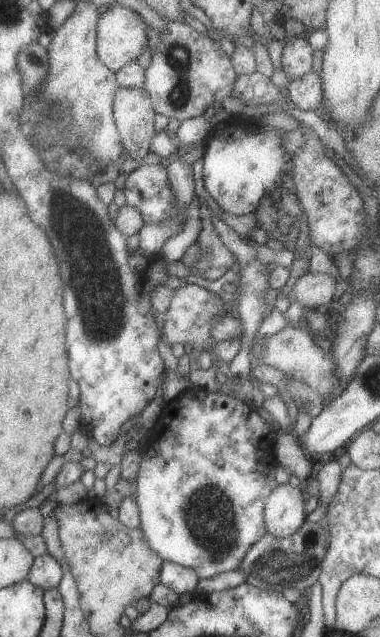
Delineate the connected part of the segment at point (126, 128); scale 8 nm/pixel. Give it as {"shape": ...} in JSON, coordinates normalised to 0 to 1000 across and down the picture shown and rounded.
{"shape":[[[308,137],[297,146],[295,184],[313,209],[324,235],[334,239],[345,250],[376,253],[376,246],[395,237],[397,218],[411,209],[403,199],[408,177],[392,152],[376,138]]]}

